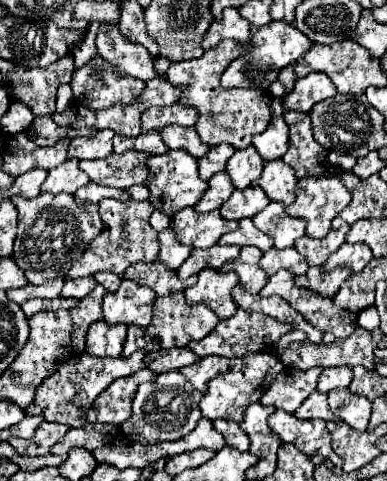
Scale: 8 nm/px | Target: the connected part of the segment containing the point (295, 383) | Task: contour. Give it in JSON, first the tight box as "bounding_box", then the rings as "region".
{"bounding_box":[260,366,322,414],"region":[[[286,366],[278,374],[274,384],[268,388],[268,392],[264,392],[264,396],[260,398],[260,404],[282,408],[282,410],[294,414],[298,410],[298,406],[306,400],[306,396],[310,396],[316,390],[320,372],[322,372],[322,368],[312,368],[308,372],[300,372],[298,368]]]}

